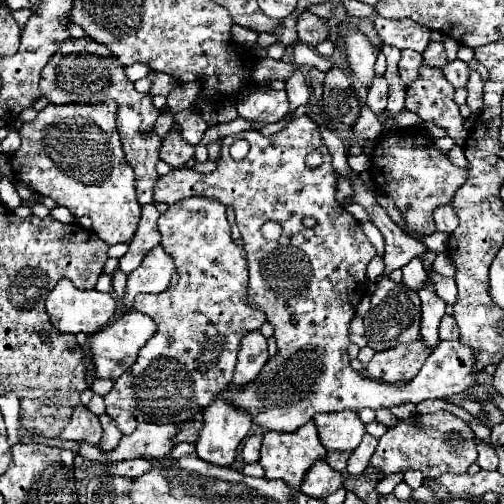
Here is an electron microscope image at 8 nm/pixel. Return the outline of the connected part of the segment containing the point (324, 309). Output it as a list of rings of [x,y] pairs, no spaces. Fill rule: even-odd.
[[[299,116],[299,118],[291,120],[287,128],[283,128],[281,132],[271,134],[271,136],[263,136],[259,130],[247,130],[247,132],[241,132],[241,134],[235,134],[235,136],[219,138],[219,144],[221,144],[221,156],[219,156],[219,160],[217,160],[217,170],[215,170],[215,172],[211,172],[211,174],[201,174],[201,172],[187,170],[187,168],[183,168],[183,170],[171,170],[169,174],[159,176],[159,180],[157,180],[157,184],[155,184],[155,202],[175,204],[175,202],[181,202],[181,198],[189,198],[189,196],[199,194],[199,196],[217,198],[219,202],[223,202],[223,204],[227,204],[227,206],[233,206],[233,210],[235,210],[237,226],[239,226],[239,232],[241,232],[241,236],[243,236],[243,248],[245,248],[245,252],[247,252],[247,262],[249,262],[249,290],[251,290],[251,296],[253,296],[253,298],[251,298],[251,304],[253,304],[253,306],[259,306],[259,308],[267,314],[267,320],[273,324],[273,328],[275,328],[275,334],[273,334],[273,336],[275,336],[275,340],[277,340],[279,352],[277,352],[275,358],[271,358],[271,360],[267,362],[265,370],[261,370],[259,378],[257,378],[251,386],[245,386],[245,388],[239,388],[239,390],[231,390],[231,392],[227,394],[227,398],[235,400],[235,404],[237,404],[239,408],[249,410],[249,412],[253,414],[253,420],[255,420],[259,426],[263,426],[263,428],[267,428],[267,430],[277,430],[277,432],[293,432],[293,430],[297,430],[299,426],[307,424],[317,412],[337,412],[337,410],[345,410],[345,408],[351,408],[351,410],[357,412],[357,410],[361,410],[361,408],[373,408],[373,410],[377,410],[377,408],[391,408],[391,406],[397,406],[397,404],[403,404],[403,402],[413,402],[413,404],[417,404],[417,402],[427,400],[427,398],[449,398],[449,396],[453,396],[453,394],[467,392],[467,390],[471,390],[471,388],[477,384],[477,368],[475,368],[475,362],[477,362],[477,360],[475,360],[475,354],[473,354],[473,350],[469,350],[469,346],[465,346],[465,344],[459,342],[459,340],[455,340],[455,342],[439,342],[439,344],[435,346],[435,350],[431,352],[431,356],[427,358],[427,362],[423,364],[423,368],[419,370],[419,374],[417,374],[411,382],[401,384],[401,386],[385,384],[385,382],[375,382],[375,380],[371,380],[371,378],[367,378],[367,376],[363,376],[361,372],[355,372],[355,370],[351,368],[349,356],[347,356],[347,346],[349,346],[347,326],[349,326],[349,322],[351,322],[351,318],[353,318],[353,314],[355,314],[355,308],[357,308],[359,300],[367,294],[365,268],[367,268],[369,260],[375,256],[375,248],[373,248],[373,244],[367,240],[367,236],[363,234],[361,224],[353,218],[353,214],[349,214],[347,210],[343,210],[345,206],[339,204],[337,198],[335,198],[335,194],[337,194],[337,178],[335,178],[335,170],[333,170],[333,166],[331,166],[331,154],[329,154],[327,148],[323,146],[321,136],[319,136],[319,126],[317,126],[317,122],[315,122],[313,118],[309,118],[309,116]],[[239,138],[243,138],[243,140],[249,142],[249,144],[251,144],[251,150],[249,150],[249,154],[247,154],[243,160],[233,160],[233,158],[229,156],[229,148],[231,148],[231,144],[233,144],[235,140],[239,140]],[[313,150],[321,152],[321,156],[323,156],[323,164],[321,164],[319,168],[309,168],[309,166],[305,164],[307,154],[313,152]],[[305,216],[313,216],[313,218],[317,220],[317,224],[315,224],[313,228],[303,226],[303,218],[305,218]],[[265,220],[277,220],[277,222],[283,226],[283,236],[281,236],[277,242],[267,242],[267,240],[261,236],[261,224],[263,224]]]

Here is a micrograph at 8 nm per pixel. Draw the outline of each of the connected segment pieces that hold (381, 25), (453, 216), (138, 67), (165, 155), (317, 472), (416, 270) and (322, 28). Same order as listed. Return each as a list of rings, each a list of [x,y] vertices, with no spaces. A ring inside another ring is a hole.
[[[377,16],[375,30],[383,44],[395,46],[399,50],[411,48],[415,52],[423,52],[429,44],[429,30],[425,26],[419,26],[413,20],[401,18],[401,20],[387,20]]]
[[[451,204],[439,206],[433,216],[435,216],[437,230],[447,232],[447,234],[451,234],[457,228],[457,224],[459,224],[459,216],[457,216],[457,212],[455,212],[455,208]]]
[[[137,62],[135,66],[129,66],[129,68],[127,68],[127,76],[129,76],[133,82],[137,82],[139,78],[149,76],[151,72],[153,72],[151,66],[149,66],[149,64],[141,64],[141,62]]]
[[[167,134],[167,138],[163,140],[163,146],[161,146],[161,160],[171,164],[173,168],[181,168],[181,166],[185,166],[187,160],[193,158],[193,152],[195,152],[195,148],[191,144],[187,144],[181,136]]]
[[[325,458],[317,460],[311,470],[307,470],[303,484],[301,484],[301,492],[313,498],[325,498],[333,492],[337,492],[339,488],[343,488],[343,474],[333,470]]]
[[[421,256],[413,258],[401,270],[403,270],[403,284],[407,284],[411,290],[417,290],[419,286],[423,286],[423,278],[427,278],[427,272],[423,270]]]
[[[303,12],[297,18],[297,34],[301,42],[323,42],[329,34],[329,28],[325,26],[323,18],[317,18],[309,12]]]

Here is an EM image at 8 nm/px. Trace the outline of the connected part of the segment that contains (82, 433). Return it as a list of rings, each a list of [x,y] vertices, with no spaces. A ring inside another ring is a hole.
[[[83,404],[75,406],[71,422],[65,426],[65,430],[59,434],[59,438],[65,440],[85,440],[89,444],[99,444],[101,442],[101,424],[99,418]]]

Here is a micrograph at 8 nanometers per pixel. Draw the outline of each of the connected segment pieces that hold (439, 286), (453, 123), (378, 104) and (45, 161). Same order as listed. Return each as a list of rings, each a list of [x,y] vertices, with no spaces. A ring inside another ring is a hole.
[[[437,276],[435,278],[435,290],[439,294],[439,298],[445,300],[445,304],[455,304],[457,302],[457,286],[455,286],[455,280],[453,278],[443,278],[443,276]]]
[[[423,64],[423,70],[419,74],[419,78],[415,80],[415,86],[411,86],[411,90],[407,90],[405,96],[405,110],[411,110],[415,114],[421,116],[423,122],[435,122],[435,126],[445,128],[449,132],[449,136],[455,140],[457,146],[463,146],[469,132],[463,126],[463,116],[459,114],[459,106],[453,100],[453,86],[451,82],[445,78],[441,68],[431,68],[427,64]]]
[[[375,76],[373,86],[369,88],[369,94],[367,94],[367,106],[373,112],[381,112],[387,106],[387,96],[389,96],[387,78],[385,76]]]
[[[105,100],[101,104],[47,104],[35,120],[25,122],[19,130],[21,146],[9,156],[11,170],[17,182],[25,184],[31,192],[41,192],[53,198],[57,204],[67,206],[73,216],[89,216],[93,220],[93,230],[107,244],[129,242],[137,230],[141,204],[135,194],[133,170],[125,160],[121,150],[121,140],[115,128],[115,102]]]

